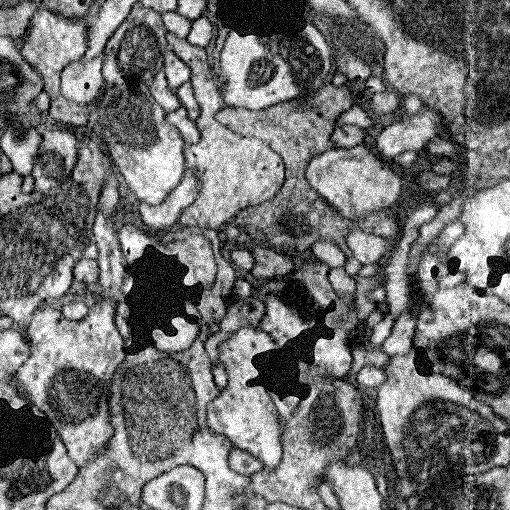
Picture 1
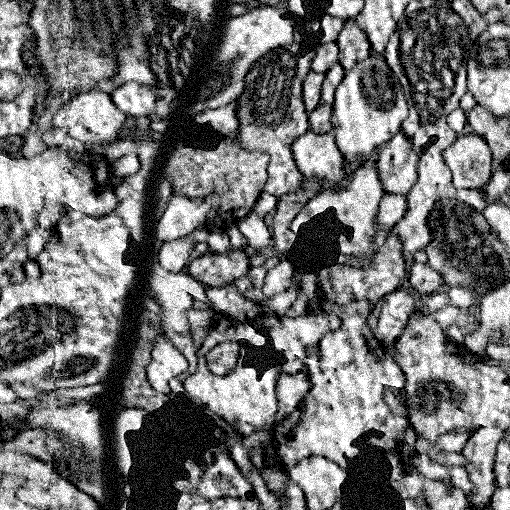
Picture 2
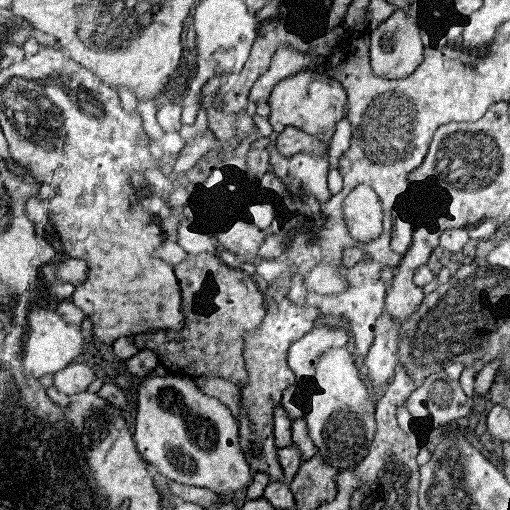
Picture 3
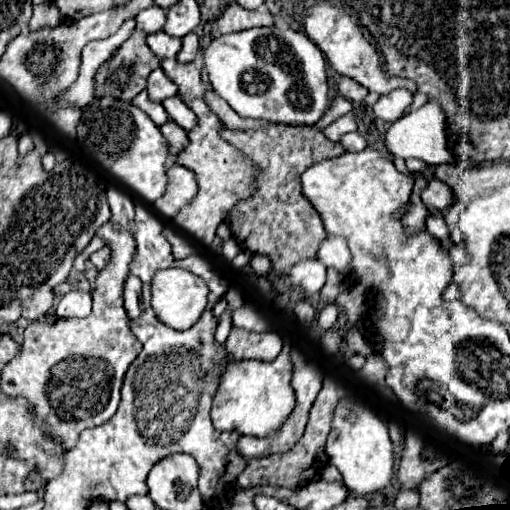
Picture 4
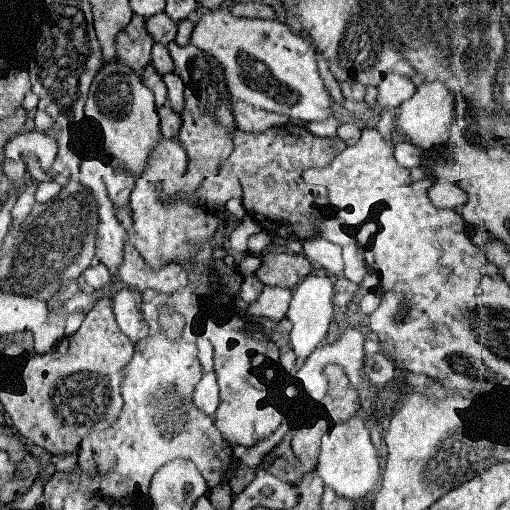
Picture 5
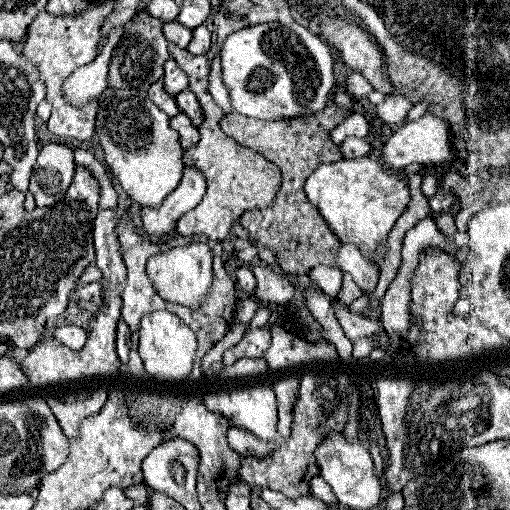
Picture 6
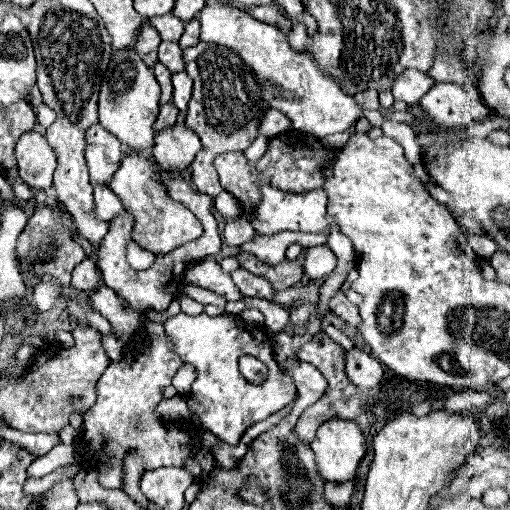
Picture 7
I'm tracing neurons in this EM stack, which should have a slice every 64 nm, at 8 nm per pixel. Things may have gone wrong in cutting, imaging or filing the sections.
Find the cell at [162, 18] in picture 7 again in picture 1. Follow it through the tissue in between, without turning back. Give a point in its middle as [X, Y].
[179, 26]

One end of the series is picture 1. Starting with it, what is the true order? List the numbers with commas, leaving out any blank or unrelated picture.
1, 6, 4, 3, 5, 2, 7

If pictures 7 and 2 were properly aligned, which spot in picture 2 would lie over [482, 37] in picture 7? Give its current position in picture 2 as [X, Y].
[55, 47]

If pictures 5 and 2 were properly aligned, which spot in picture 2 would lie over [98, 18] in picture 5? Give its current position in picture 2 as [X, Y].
[391, 19]

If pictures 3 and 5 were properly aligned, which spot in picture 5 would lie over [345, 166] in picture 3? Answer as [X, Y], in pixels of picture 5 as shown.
[200, 363]

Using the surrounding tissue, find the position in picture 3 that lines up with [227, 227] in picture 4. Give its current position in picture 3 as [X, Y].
[264, 299]

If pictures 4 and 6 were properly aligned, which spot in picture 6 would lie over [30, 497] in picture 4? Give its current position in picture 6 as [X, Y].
[23, 485]

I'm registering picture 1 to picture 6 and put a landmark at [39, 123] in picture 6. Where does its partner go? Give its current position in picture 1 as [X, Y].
[39, 110]

